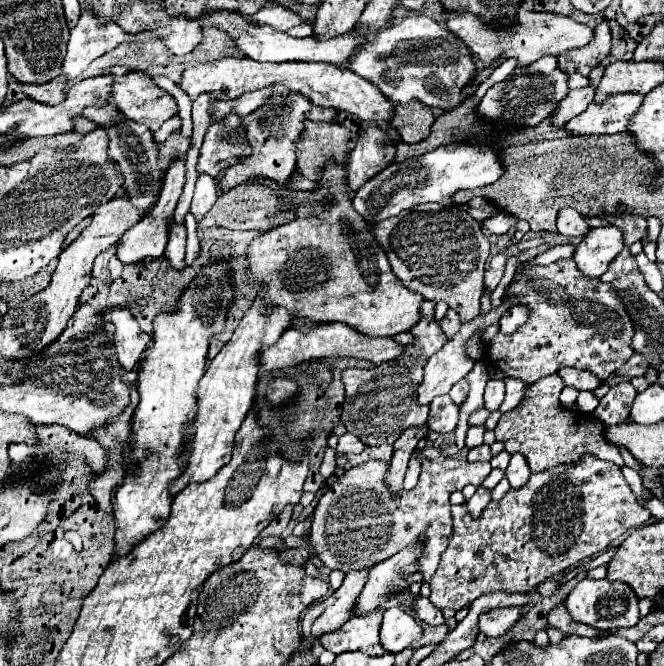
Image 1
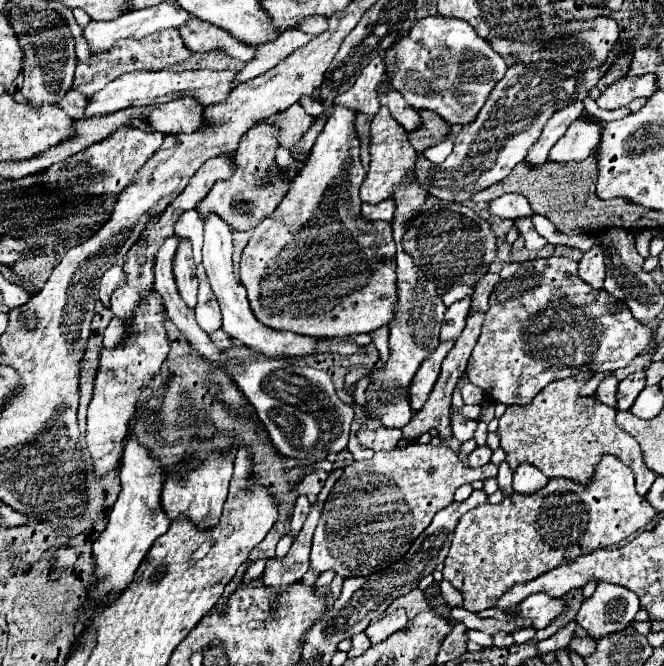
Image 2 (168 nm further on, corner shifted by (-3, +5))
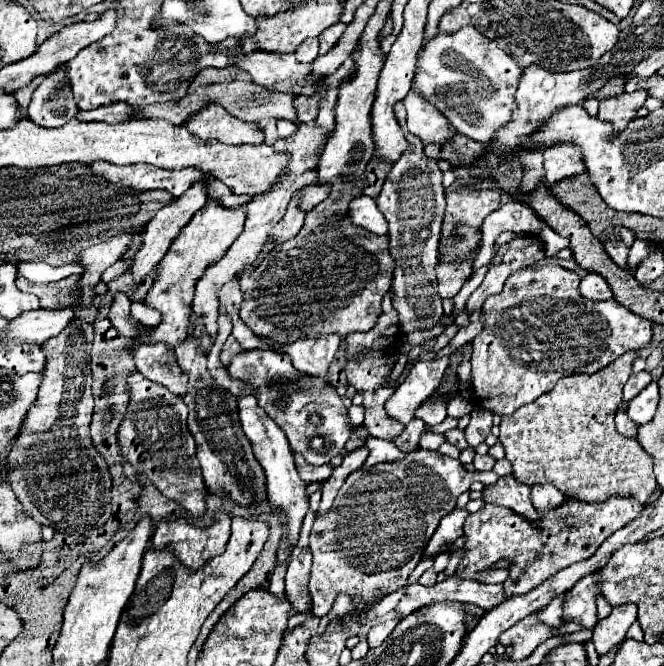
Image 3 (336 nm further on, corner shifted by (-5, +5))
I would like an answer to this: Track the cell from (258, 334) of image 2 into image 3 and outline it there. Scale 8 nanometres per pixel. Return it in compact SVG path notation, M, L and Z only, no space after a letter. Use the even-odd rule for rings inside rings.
M328 334L316 340L298 340L292 342L288 346L282 346L278 342L270 342L270 346L274 346L274 350L288 354L292 358L292 364L296 366L296 370L310 374L310 376L320 376L326 380L328 374L328 366L338 350L340 344L340 336L338 334Z

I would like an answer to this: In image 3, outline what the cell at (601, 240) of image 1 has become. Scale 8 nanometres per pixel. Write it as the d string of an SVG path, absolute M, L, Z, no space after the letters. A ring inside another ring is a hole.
M588 272L582 278L580 292L588 300L608 300L608 298L612 298L612 290L610 290L608 282L600 274L596 274L596 272Z

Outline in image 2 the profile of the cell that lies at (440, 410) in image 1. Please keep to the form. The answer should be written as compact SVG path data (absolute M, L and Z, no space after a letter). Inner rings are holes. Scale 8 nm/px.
M450 410L450 414L452 414L452 432L454 432L454 438L460 440L460 442L472 440L474 432L476 432L476 426L478 426L478 420L468 420L460 412L456 412L456 410Z

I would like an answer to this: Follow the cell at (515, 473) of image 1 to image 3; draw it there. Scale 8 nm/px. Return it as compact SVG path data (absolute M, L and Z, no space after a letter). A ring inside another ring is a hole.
M538 484L538 486L530 486L530 494L532 494L532 502L536 510L550 510L556 508L564 502L564 494L552 486L552 484Z

